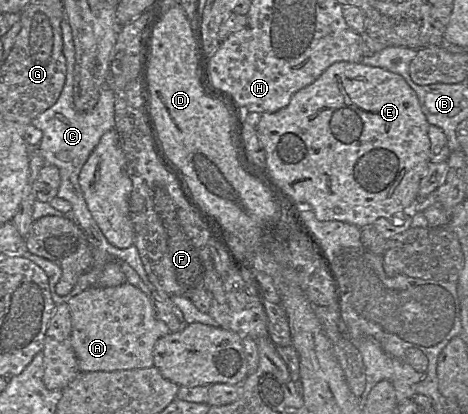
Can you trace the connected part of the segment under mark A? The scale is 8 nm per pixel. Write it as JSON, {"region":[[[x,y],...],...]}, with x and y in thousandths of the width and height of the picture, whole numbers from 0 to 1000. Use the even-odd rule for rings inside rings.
{"region":[[[276,684],[248,693],[192,693],[143,734],[154,785],[152,833],[171,899],[321,889],[333,826],[361,804],[357,785],[331,766],[314,713]]]}

